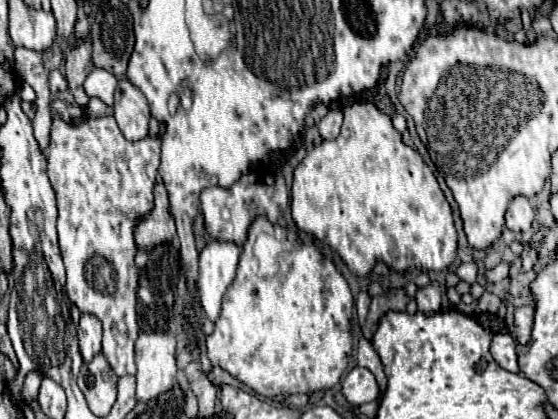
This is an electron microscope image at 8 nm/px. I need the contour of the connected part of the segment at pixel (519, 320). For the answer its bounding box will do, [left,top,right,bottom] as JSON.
[514,306,534,344]

